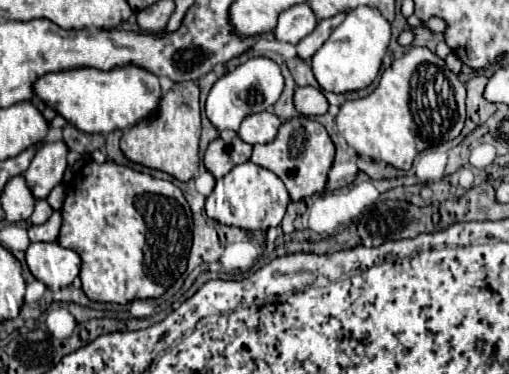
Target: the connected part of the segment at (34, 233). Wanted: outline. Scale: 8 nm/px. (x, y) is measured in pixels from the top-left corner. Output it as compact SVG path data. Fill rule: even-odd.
M53 212L53 216L43 224L43 226L31 226L29 228L29 238L31 242L55 242L61 226L61 214Z

